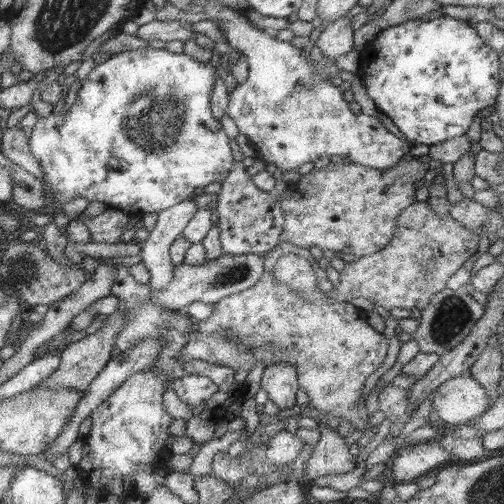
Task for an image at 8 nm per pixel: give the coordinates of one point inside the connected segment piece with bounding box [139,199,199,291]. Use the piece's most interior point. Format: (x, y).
(171, 222)

